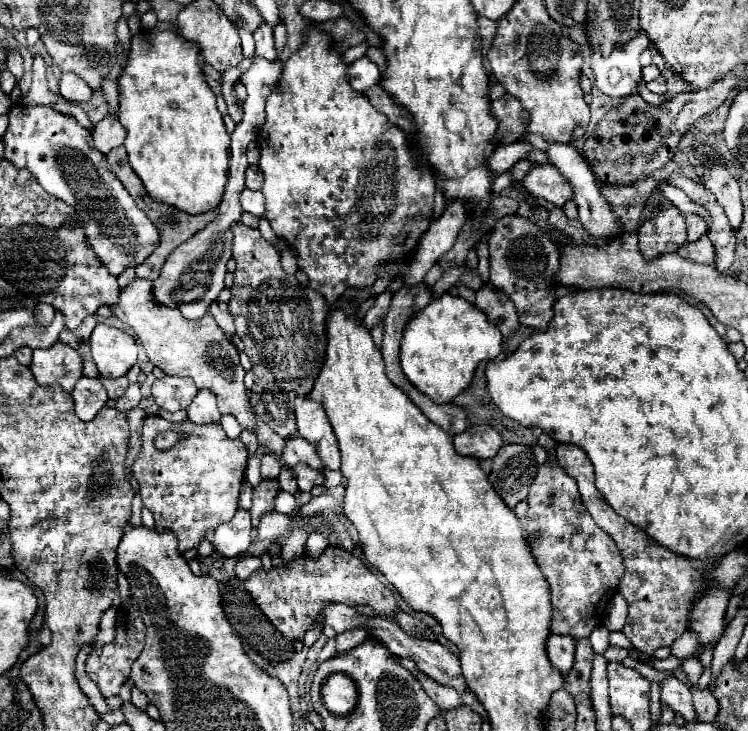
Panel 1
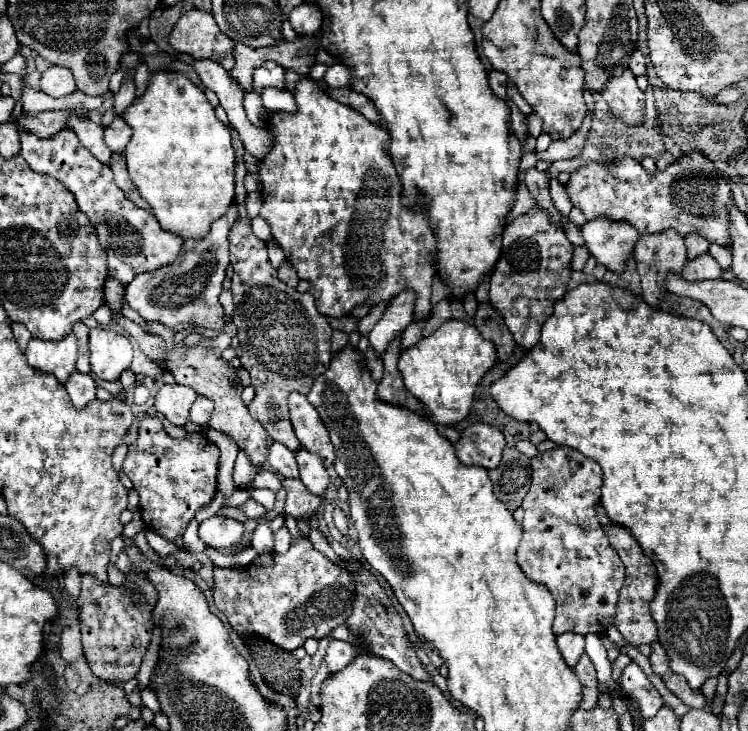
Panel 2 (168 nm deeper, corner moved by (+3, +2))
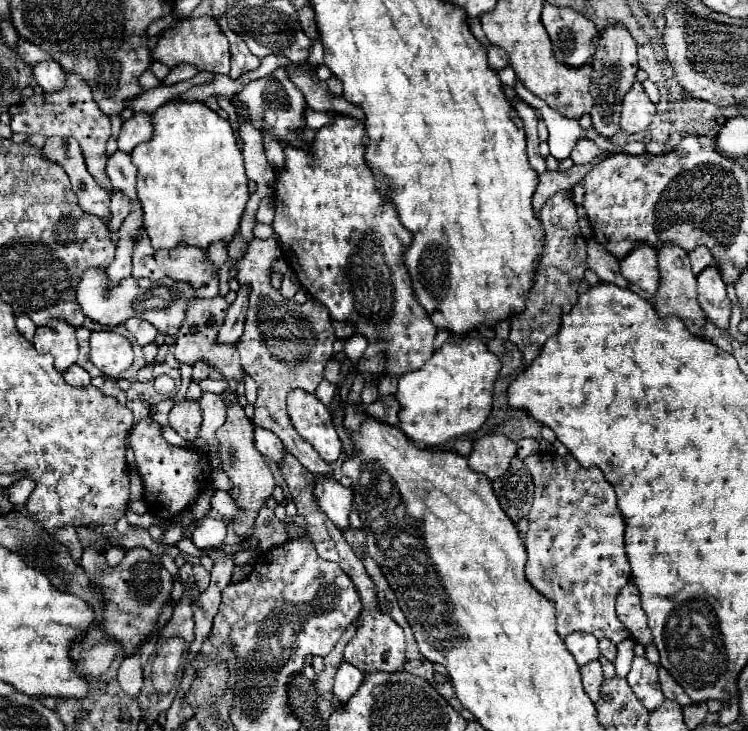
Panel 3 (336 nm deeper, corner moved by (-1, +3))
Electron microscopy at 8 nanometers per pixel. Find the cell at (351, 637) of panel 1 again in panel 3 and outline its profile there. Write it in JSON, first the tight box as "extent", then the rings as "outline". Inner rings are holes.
{"extent":[332,661,364,703],"outline":[[[342,661],[336,669],[334,689],[332,689],[338,703],[346,703],[354,695],[362,679],[364,679],[364,673],[360,673],[360,669],[356,669],[354,665],[348,665],[348,661]]]}

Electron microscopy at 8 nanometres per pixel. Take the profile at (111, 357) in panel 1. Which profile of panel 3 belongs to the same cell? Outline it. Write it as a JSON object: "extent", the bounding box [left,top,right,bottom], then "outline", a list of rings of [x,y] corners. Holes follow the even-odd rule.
{"extent":[90,331,134,379],"outline":[[[94,331],[90,337],[92,363],[112,379],[118,379],[134,361],[132,343],[114,331]]]}

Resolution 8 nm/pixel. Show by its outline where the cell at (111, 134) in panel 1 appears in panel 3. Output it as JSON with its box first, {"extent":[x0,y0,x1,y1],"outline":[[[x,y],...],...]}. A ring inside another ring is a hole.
{"extent":[118,113,152,153],"outline":[[[134,113],[130,119],[122,123],[122,131],[118,135],[118,149],[130,153],[138,143],[148,141],[152,135],[150,115],[148,113]]]}

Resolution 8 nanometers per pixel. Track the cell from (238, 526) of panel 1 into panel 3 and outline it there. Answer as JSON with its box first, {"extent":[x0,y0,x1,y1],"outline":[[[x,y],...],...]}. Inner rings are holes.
{"extent":[192,519,226,549],"outline":[[[200,519],[192,533],[192,543],[198,549],[220,547],[226,539],[226,523],[218,519]]]}

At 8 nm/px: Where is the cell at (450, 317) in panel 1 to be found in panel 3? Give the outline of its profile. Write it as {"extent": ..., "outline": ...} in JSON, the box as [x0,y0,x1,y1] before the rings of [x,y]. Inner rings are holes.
{"extent":[398,341,500,447],"outline":[[[446,341],[424,363],[424,369],[404,373],[398,379],[400,427],[414,441],[438,447],[452,437],[478,431],[492,409],[492,389],[500,371],[500,359],[482,341]]]}

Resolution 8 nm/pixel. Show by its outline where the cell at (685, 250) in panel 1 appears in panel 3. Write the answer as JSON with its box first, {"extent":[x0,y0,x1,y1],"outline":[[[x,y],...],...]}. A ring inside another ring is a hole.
{"extent":[698,267,730,329],"outline":[[[718,267],[704,269],[698,275],[698,303],[712,323],[722,329],[728,329],[730,299],[726,297],[726,285],[720,277]]]}

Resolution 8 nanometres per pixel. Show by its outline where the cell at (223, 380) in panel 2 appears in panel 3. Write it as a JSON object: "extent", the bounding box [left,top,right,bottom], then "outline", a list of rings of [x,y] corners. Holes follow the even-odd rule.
{"extent":[216,389,276,537],"outline":[[[226,389],[222,393],[222,399],[226,401],[226,409],[228,409],[228,417],[226,417],[226,423],[216,431],[216,439],[220,441],[220,457],[222,457],[222,467],[226,471],[226,475],[230,477],[232,481],[232,491],[230,495],[236,499],[236,503],[240,507],[246,509],[246,513],[238,519],[234,519],[234,529],[240,537],[248,537],[248,533],[252,531],[252,525],[254,525],[254,517],[258,515],[260,507],[264,505],[266,497],[272,495],[274,487],[276,487],[276,481],[274,481],[274,475],[270,471],[270,467],[266,465],[264,457],[260,457],[260,451],[256,449],[256,443],[254,443],[254,437],[252,437],[252,429],[254,429],[254,423],[252,419],[246,417],[242,405],[238,403],[238,395],[230,389]]]}

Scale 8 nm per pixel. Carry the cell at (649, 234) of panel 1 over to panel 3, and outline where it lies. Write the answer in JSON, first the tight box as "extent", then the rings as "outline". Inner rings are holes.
{"extent":[654,245,706,335],"outline":[[[660,245],[660,249],[656,249],[658,255],[658,271],[660,271],[660,285],[658,291],[654,295],[654,309],[660,317],[668,317],[668,315],[676,315],[684,321],[684,325],[688,327],[690,333],[694,335],[702,335],[702,327],[706,323],[706,317],[698,305],[696,299],[696,277],[690,269],[690,261],[688,261],[688,253],[684,249],[680,249],[680,245]]]}

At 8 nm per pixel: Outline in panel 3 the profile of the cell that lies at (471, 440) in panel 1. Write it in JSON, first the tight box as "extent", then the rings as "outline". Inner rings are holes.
{"extent":[468,433,516,481],"outline":[[[492,433],[474,441],[472,453],[468,455],[468,465],[472,471],[484,471],[484,475],[494,481],[506,473],[514,455],[516,443],[502,433]]]}

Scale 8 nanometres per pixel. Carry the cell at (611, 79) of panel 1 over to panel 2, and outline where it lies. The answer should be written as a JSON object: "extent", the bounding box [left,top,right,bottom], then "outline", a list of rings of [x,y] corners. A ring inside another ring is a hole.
{"extent":[602,70,644,126],"outline":[[[626,70],[620,78],[610,78],[602,98],[608,102],[612,114],[620,118],[628,126],[644,124],[644,92],[636,86],[636,78],[630,70]]]}

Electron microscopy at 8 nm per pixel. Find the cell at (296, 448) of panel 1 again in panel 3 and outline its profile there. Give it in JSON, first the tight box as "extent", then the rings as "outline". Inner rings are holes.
{"extent":[314,477,352,527],"outline":[[[316,477],[314,497],[318,507],[334,521],[336,527],[348,527],[348,513],[352,507],[352,489],[342,487],[334,477]]]}

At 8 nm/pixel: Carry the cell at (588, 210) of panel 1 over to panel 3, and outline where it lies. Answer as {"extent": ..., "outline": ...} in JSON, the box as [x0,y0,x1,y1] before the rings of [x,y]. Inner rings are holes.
{"extent":[620,245,660,295],"outline":[[[636,245],[636,249],[632,249],[624,261],[620,261],[620,273],[630,283],[654,295],[660,279],[656,271],[656,251],[650,245]]]}

